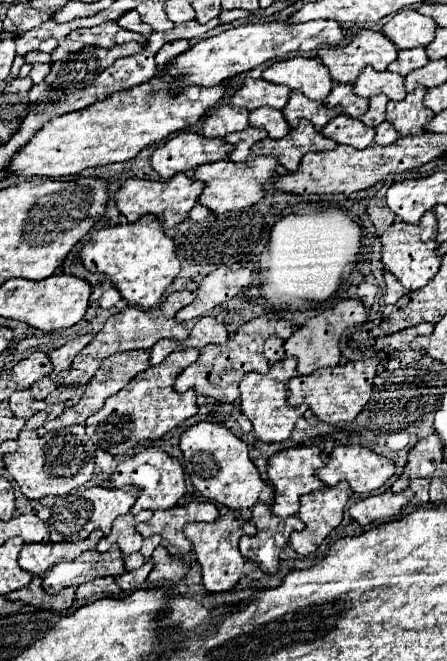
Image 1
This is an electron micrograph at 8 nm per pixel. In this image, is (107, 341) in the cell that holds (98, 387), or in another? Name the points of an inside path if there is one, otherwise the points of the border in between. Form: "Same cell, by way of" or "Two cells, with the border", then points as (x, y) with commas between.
Two cells, with the border (87, 384), (89, 383), (89, 380), (93, 377), (93, 374), (99, 369), (99, 366), (102, 364), (102, 361), (105, 358), (126, 351), (150, 351)

